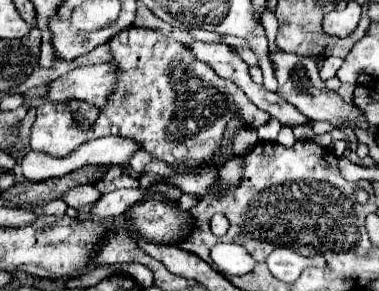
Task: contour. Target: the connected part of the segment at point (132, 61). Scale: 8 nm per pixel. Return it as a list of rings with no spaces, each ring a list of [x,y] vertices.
[[[131,26],[111,38],[107,46],[111,48],[109,62],[121,70],[121,78],[117,78],[117,88],[109,94],[107,104],[99,108],[97,120],[85,126],[75,120],[71,108],[41,104],[33,122],[33,138],[29,140],[33,150],[67,156],[87,140],[121,136],[135,140],[143,152],[179,166],[187,158],[211,158],[219,150],[223,130],[237,110],[241,120],[251,128],[257,128],[271,118],[267,112],[259,110],[237,84],[217,76],[209,64],[197,60],[185,44],[155,30]]]

